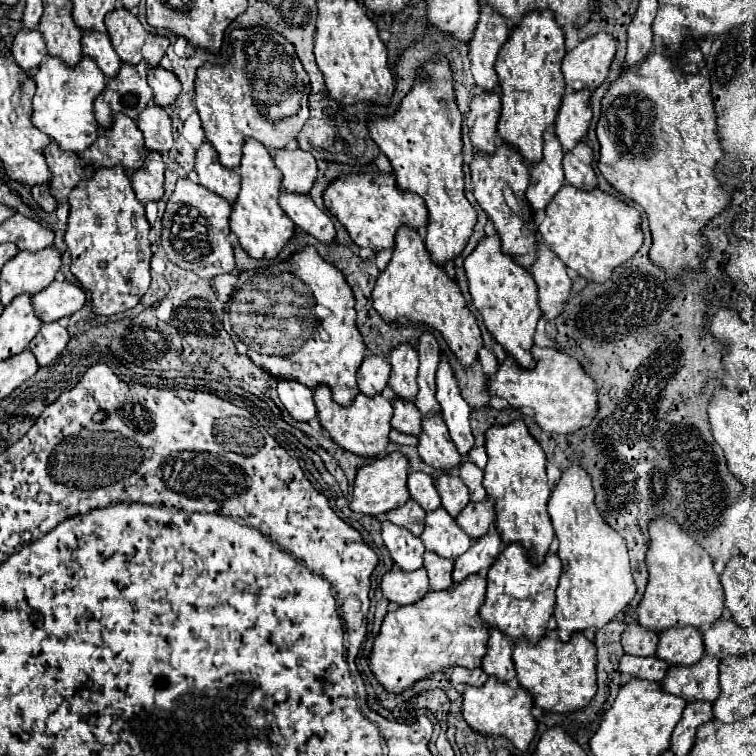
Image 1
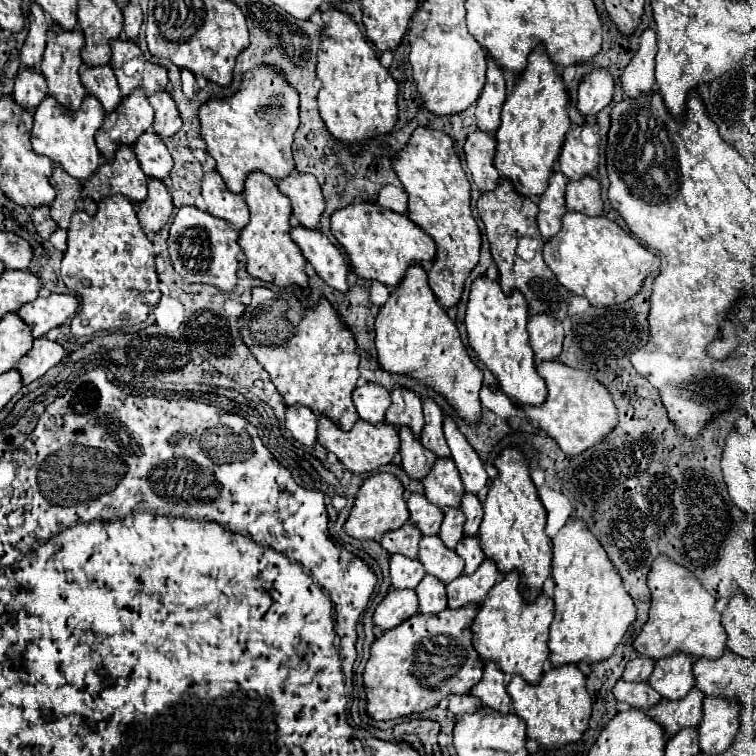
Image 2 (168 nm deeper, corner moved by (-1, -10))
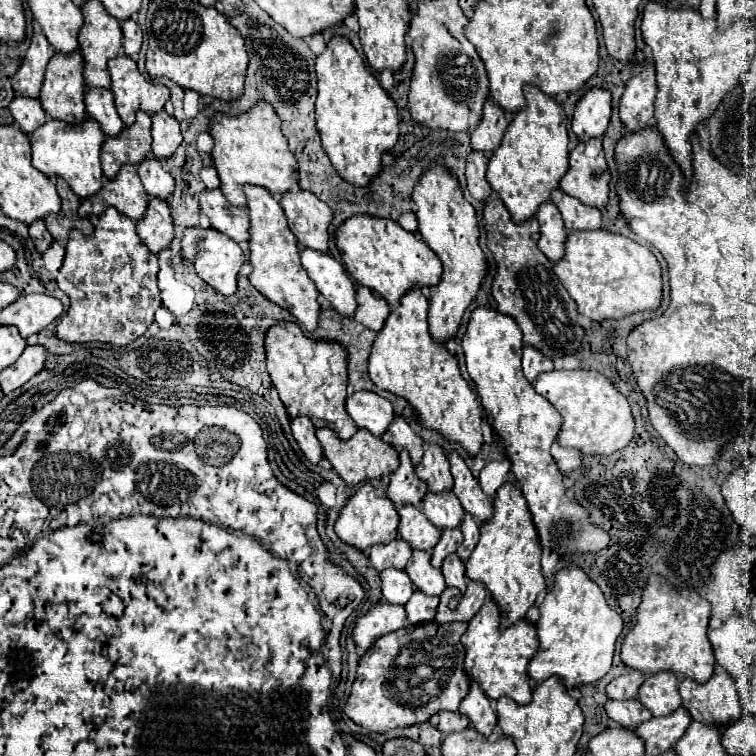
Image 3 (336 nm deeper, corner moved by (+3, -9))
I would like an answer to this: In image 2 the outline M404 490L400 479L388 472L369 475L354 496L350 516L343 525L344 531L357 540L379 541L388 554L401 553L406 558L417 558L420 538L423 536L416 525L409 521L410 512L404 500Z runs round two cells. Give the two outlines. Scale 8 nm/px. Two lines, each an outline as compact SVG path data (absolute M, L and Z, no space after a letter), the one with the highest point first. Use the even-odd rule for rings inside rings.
M375 472L369 475L354 496L350 516L343 525L344 531L357 540L380 541L386 531L402 527L410 517L407 502L404 500L404 490L404 484L400 479L388 472Z
M408 521L399 529L386 531L379 542L388 554L401 553L406 558L412 559L418 556L421 537L423 536L416 525Z

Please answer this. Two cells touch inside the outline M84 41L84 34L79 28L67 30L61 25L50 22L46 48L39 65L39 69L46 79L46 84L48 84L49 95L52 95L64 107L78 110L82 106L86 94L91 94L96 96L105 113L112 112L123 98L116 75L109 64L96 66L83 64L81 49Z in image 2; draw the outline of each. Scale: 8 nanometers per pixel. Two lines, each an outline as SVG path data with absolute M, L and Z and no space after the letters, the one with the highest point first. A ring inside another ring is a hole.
M50 22L46 48L39 65L39 69L46 79L46 84L48 84L49 95L52 95L58 103L63 104L66 108L71 108L71 110L80 109L87 94L79 77L80 66L83 64L81 49L84 41L84 34L79 28L67 30L61 25Z
M82 64L79 77L87 94L96 96L105 113L116 109L123 95L121 95L116 75L109 64L96 66Z

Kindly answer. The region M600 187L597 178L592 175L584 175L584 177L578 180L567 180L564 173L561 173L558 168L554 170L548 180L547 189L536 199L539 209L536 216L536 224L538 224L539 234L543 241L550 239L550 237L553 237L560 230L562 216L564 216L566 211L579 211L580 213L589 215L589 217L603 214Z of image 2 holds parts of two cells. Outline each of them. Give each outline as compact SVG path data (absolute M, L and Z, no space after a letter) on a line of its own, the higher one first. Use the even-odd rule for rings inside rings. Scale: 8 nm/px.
M557 168L551 173L547 189L536 199L539 209L536 216L539 234L543 241L560 230L562 216L566 213L565 189L567 177Z
M584 175L578 180L567 180L565 189L566 210L579 211L589 215L589 217L603 214L600 187L597 178L592 175Z

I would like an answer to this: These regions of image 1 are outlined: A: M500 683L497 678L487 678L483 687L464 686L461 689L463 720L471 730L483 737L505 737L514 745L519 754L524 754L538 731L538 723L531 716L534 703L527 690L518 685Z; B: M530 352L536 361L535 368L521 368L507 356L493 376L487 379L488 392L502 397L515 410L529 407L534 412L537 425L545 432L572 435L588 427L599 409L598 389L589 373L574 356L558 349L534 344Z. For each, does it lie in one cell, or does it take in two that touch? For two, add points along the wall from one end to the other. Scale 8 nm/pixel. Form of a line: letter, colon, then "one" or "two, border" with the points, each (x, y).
A: one
B: one

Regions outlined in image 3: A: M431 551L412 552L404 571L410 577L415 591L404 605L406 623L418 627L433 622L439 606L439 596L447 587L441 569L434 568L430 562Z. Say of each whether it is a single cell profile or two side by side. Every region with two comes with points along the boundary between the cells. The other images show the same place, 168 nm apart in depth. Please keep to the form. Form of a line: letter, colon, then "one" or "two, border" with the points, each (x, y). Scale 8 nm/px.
A: two, border (415, 589), (428, 596), (438, 597)

